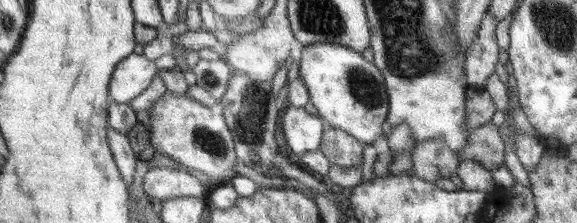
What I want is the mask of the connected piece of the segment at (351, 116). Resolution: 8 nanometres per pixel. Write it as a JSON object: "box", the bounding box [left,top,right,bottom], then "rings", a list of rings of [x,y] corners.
{"box":[299,42,388,144],"rings":[[[320,42],[304,46],[302,49],[302,56],[299,60],[299,72],[300,77],[303,79],[305,86],[307,87],[311,104],[317,108],[320,117],[326,124],[333,128],[343,129],[348,132],[351,136],[354,136],[359,142],[363,144],[371,144],[375,139],[378,139],[379,135],[382,135],[382,124],[385,122],[388,113],[388,90],[386,89],[382,72],[379,70],[378,65],[366,60],[363,57],[363,53],[357,52],[354,49],[347,48],[345,45],[339,44],[338,42]]]}

